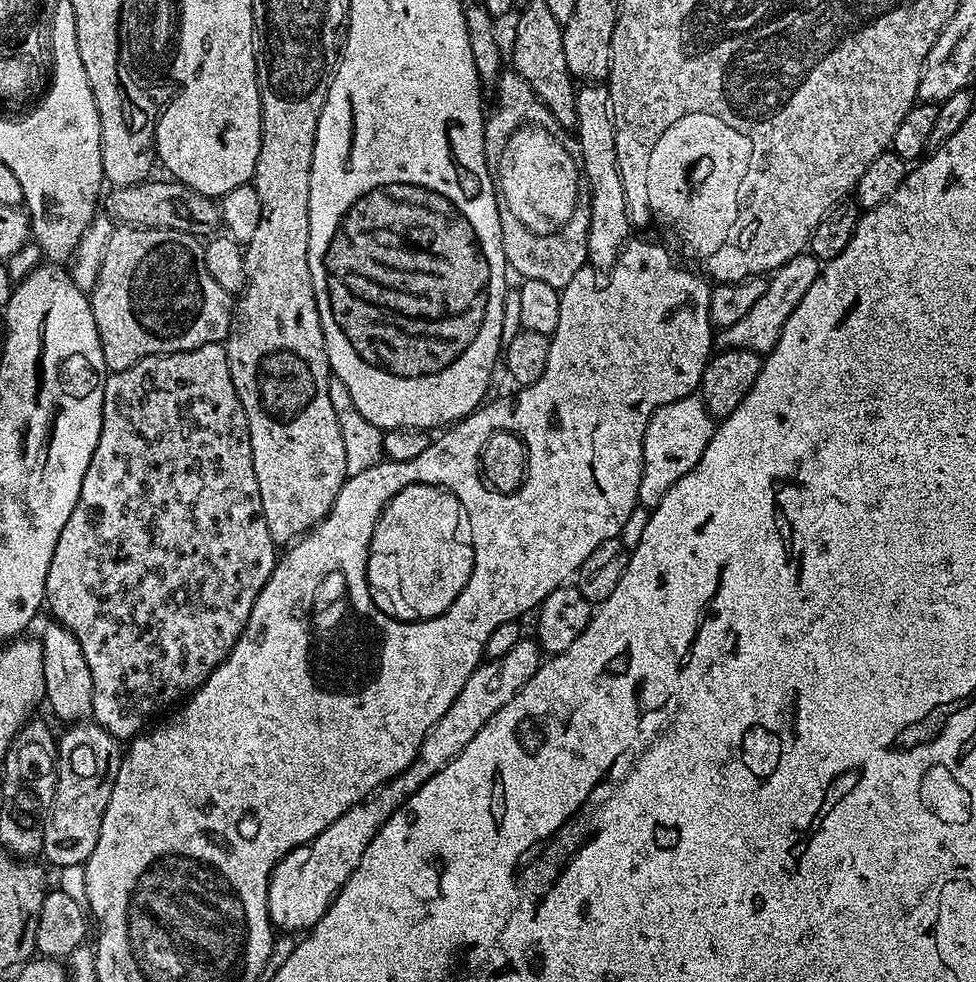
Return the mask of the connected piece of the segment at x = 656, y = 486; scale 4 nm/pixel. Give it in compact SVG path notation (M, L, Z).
M693 394L659 408L650 418L644 435L644 465L639 503L655 506L664 497L666 490L670 490L670 486L678 482L678 478L690 474L698 458L702 458L713 431L714 417L708 413L699 395Z

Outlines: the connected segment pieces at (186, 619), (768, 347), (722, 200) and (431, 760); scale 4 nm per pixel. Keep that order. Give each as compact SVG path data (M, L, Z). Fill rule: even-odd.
M223 343L198 346L189 352L171 352L168 356L148 356L126 370L111 373L104 381L102 434L98 438L98 446L94 446L94 458L90 458L90 466L86 466L86 474L82 478L82 490L78 494L78 502L74 502L74 510L70 514L70 519L66 521L66 526L62 526L62 534L58 534L58 546L54 546L54 558L50 558L50 570L46 574L46 590L44 591L47 611L52 611L51 619L57 624L62 624L66 630L70 630L70 634L74 634L74 638L78 638L78 646L82 646L82 654L86 657L86 666L90 666L90 678L94 678L91 719L102 725L117 740L128 742L141 735L149 727L148 719L155 712L160 712L163 708L168 707L171 709L196 692L204 685L206 678L210 678L214 669L228 657L230 650L238 642L238 638L250 618L250 610L254 610L254 602L258 598L262 586L266 586L277 559L278 545L270 538L270 530L266 530L266 518L262 514L262 498L258 494L258 478L254 478L254 458L250 450L248 419L242 410L242 402L234 390L234 382L230 378L230 366Z
M803 252L792 259L788 259L782 267L771 273L767 279L767 290L762 298L754 302L753 309L746 314L741 321L734 326L721 329L714 338L714 346L717 351L726 349L748 349L761 356L772 352L777 340L781 336L781 328L786 319L794 312L798 302L802 300L806 290L814 284L817 274L820 273L821 263L809 252Z
M691 112L682 115L677 121L662 132L658 142L650 152L649 165L646 166L646 194L647 202L651 206L653 213L662 216L670 222L682 240L683 246L694 252L700 260L706 260L710 254L714 254L719 246L725 242L737 220L740 210L740 191L743 188L746 170L749 169L750 154L752 153L752 143L740 131L726 125L720 118L712 120L704 118L701 112ZM718 156L718 168L712 166L712 176L700 178L700 166L698 167L698 183L696 188L692 188L687 181L687 171L692 169L698 161L703 161L702 166L712 164L708 158Z
M521 638L506 654L493 660L485 659L466 678L466 686L462 686L462 694L442 714L442 718L426 734L422 746L416 751L416 760L400 776L389 780L381 788L365 798L361 804L356 804L342 818L330 822L322 834L318 834L308 844L298 846L287 852L272 872L268 883L268 917L273 929L284 934L304 934L313 928L326 914L342 886L350 878L352 871L362 862L362 854L366 854L366 846L374 838L374 834L382 825L397 812L408 797L414 795L438 770L442 770L468 743L530 682L532 675L540 669L542 649L535 639Z

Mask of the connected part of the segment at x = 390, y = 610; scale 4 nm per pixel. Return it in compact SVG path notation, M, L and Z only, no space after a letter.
M415 484L398 490L374 526L368 551L368 589L374 606L395 620L415 622L441 616L462 594L474 566L471 539L465 536L464 513L454 494L436 484Z

